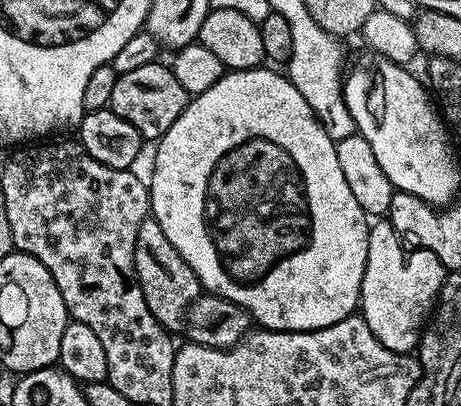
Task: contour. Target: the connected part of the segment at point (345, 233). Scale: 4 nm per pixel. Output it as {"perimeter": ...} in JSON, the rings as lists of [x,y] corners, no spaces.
{"perimeter":[[[267,69],[233,70],[224,73],[223,77],[217,80],[217,84],[194,95],[188,101],[181,116],[173,120],[173,128],[169,128],[169,132],[165,132],[163,137],[158,139],[155,167],[151,170],[151,178],[149,177],[150,213],[155,222],[161,224],[161,232],[169,236],[169,244],[173,244],[173,248],[181,252],[185,264],[193,268],[200,287],[206,293],[245,308],[245,312],[265,330],[320,330],[356,313],[361,280],[365,276],[365,260],[369,256],[369,216],[361,208],[361,204],[357,204],[357,199],[341,172],[335,141],[327,135],[313,108],[305,104],[305,96],[297,92],[286,73],[279,71],[278,74],[275,70]]]}

